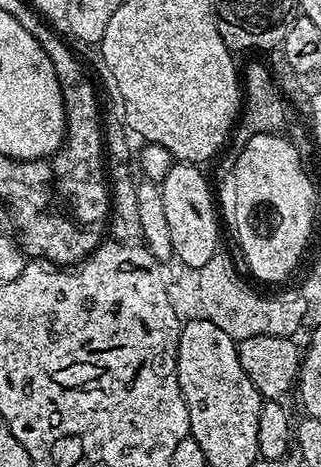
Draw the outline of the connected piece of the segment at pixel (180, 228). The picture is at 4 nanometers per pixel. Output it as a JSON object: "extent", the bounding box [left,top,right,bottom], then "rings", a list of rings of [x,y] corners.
{"extent":[161,161,220,272],"rings":[[[176,161],[169,168],[169,176],[161,183],[161,197],[165,204],[166,223],[172,237],[172,252],[183,266],[197,272],[220,249],[219,218],[215,215],[215,198],[211,186],[198,165]]]}

